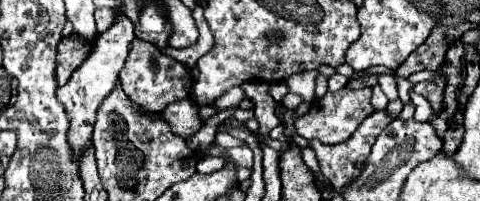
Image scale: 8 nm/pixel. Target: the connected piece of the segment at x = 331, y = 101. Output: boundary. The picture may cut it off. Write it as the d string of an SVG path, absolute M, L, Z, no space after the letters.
M343 87L339 91L327 91L321 99L315 99L311 103L309 113L295 119L295 129L305 139L319 139L321 143L335 145L351 137L353 131L359 127L359 123L373 111L375 109L371 105L371 87L363 87L359 91L349 91L349 87Z

